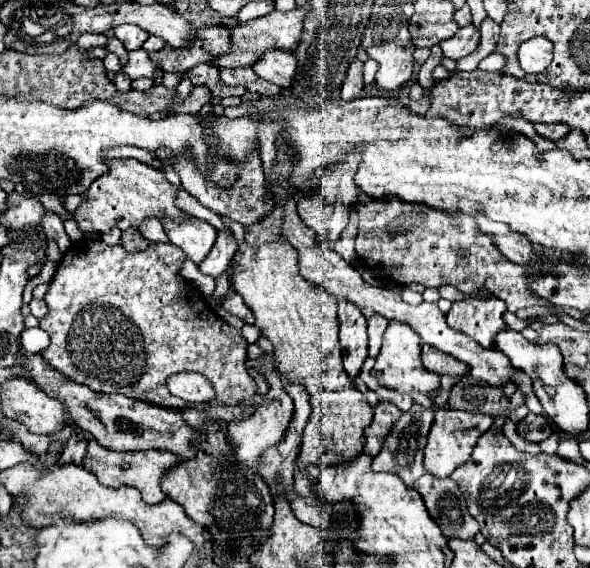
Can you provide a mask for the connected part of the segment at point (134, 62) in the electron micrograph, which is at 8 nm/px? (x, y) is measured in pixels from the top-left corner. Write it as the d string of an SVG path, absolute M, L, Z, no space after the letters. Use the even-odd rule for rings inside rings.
M133 50L129 52L129 62L127 62L127 66L123 66L123 72L131 80L135 80L139 76L155 76L157 68L159 66L151 62L151 58L145 50Z

